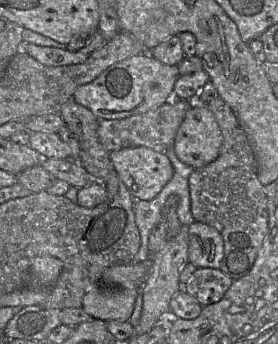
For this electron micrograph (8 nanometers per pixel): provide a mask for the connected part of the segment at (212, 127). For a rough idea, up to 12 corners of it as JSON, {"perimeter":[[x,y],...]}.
{"perimeter":[[201,100],[172,146],[194,169],[220,154],[223,135]]}

